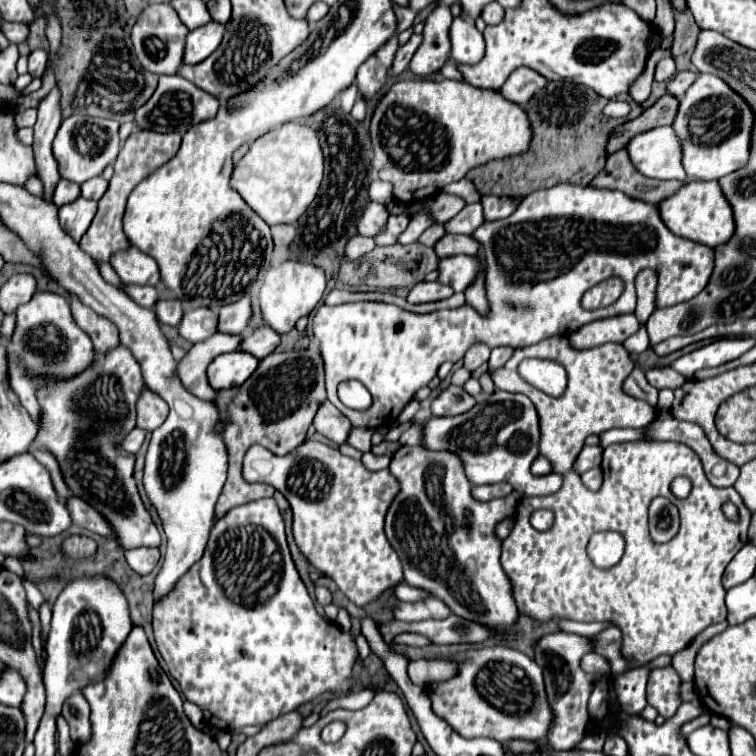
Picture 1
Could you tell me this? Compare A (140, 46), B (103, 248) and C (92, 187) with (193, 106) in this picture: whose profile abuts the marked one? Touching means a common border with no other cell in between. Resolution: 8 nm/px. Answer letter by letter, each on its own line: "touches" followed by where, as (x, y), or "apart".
A: touches (168, 74)
B: touches (159, 131)
C: apart

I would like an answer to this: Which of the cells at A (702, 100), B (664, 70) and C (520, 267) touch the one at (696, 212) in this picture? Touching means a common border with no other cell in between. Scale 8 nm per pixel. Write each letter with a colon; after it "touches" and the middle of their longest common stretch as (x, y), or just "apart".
A: touches (702, 180)
B: apart
C: touches (680, 235)

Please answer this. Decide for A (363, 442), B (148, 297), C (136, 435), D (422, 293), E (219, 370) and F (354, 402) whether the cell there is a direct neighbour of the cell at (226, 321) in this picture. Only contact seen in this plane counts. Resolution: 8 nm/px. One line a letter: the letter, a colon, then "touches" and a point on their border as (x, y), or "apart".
A: apart
B: apart
C: apart
D: apart
E: apart
F: apart

